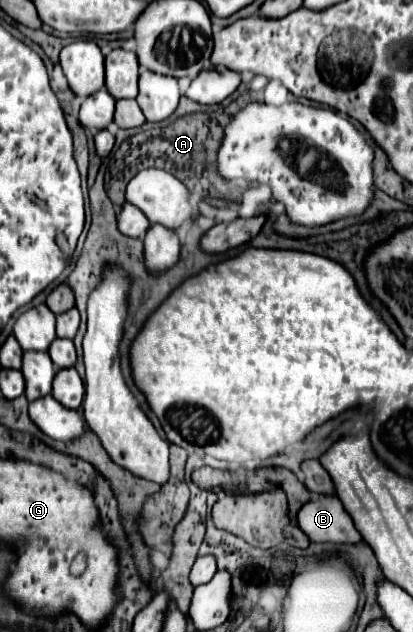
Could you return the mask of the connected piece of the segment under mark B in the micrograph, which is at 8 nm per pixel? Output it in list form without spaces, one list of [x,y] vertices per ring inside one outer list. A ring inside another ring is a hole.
[[[316,495],[304,503],[298,511],[298,525],[310,537],[310,541],[332,541],[332,543],[358,543],[360,533],[356,531],[352,517],[334,495]]]

